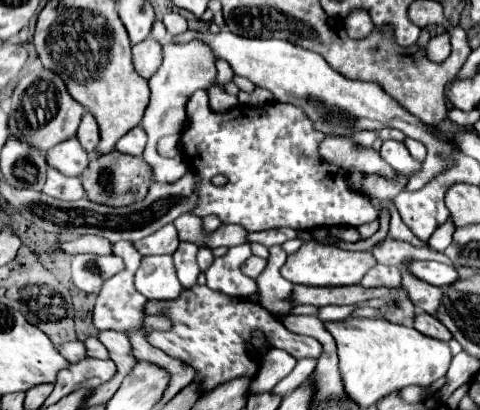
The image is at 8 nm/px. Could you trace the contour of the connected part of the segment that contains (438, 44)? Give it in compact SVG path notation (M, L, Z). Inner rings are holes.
M447 32L429 40L429 46L427 46L429 60L433 60L433 62L443 62L445 60L445 43L450 43L450 37Z

